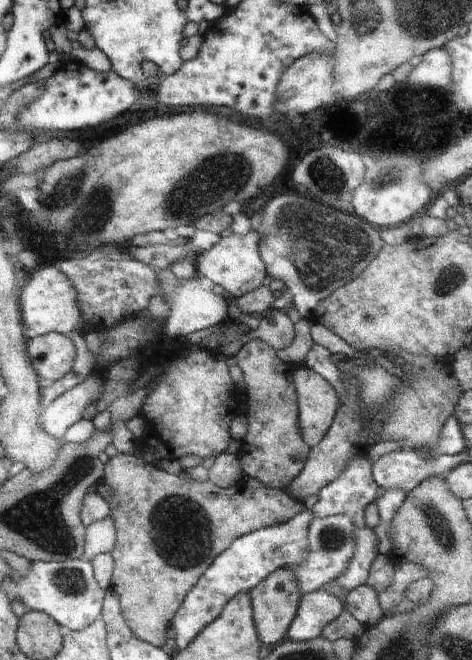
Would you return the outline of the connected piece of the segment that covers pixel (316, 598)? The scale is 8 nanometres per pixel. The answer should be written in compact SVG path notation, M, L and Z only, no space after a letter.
M318 589L303 593L300 598L298 616L292 621L288 630L288 638L292 642L308 642L320 636L322 628L332 622L344 612L344 602L330 594Z

